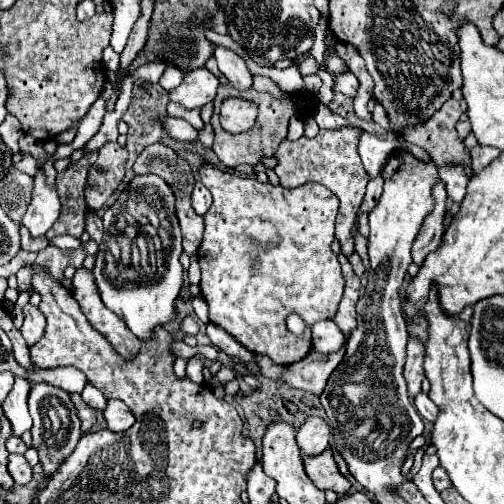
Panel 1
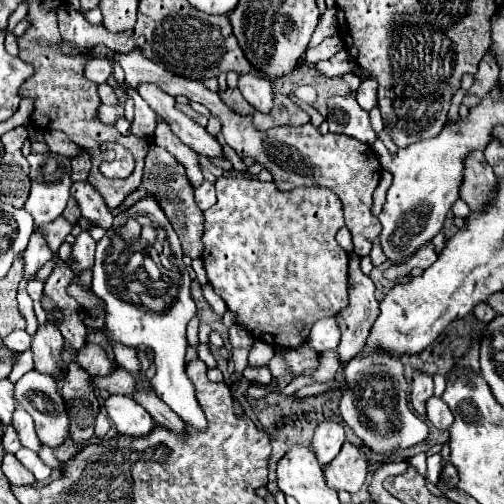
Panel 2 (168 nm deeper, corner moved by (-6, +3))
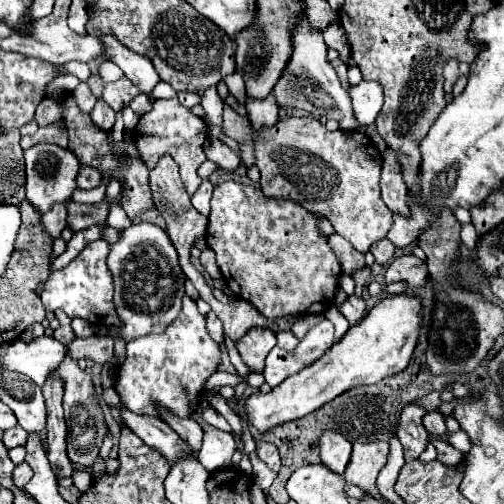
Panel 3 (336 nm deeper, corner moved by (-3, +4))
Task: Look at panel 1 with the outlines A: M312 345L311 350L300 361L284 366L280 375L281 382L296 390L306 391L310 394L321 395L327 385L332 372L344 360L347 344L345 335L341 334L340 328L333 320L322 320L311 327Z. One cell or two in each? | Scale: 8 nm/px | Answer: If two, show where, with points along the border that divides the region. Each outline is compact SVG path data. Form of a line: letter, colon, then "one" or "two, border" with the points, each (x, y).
A: two, border (345, 344), (334, 352), (321, 353), (315, 349), (311, 350)

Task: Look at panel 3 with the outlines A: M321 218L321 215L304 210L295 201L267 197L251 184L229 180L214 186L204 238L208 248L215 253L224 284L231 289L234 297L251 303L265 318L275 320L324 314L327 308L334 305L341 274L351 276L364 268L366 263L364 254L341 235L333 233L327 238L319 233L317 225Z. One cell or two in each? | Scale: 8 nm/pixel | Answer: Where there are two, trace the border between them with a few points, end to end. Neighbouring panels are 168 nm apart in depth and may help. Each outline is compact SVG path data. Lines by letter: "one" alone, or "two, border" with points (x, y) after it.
A: two, border (328, 238), (328, 246), (336, 257), (341, 273)

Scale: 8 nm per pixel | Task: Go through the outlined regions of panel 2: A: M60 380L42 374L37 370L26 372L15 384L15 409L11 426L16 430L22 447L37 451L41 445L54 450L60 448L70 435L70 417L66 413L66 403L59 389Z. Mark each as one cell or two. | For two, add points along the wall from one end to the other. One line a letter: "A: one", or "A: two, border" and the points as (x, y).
A: two, border (16, 404), (20, 404), (33, 420), (34, 429), (41, 444)

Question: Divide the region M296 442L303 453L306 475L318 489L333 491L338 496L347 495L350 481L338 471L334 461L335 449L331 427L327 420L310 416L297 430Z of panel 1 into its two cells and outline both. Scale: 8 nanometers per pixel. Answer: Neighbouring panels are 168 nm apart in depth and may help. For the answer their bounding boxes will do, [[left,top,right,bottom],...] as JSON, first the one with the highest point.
[[296,416,333,457],[303,446,350,496]]

